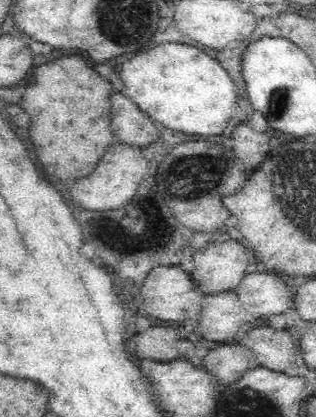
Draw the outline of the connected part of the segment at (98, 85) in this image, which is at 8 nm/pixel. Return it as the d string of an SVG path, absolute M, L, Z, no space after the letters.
M78 55L60 57L34 69L26 87L24 109L30 115L30 137L36 157L48 175L80 179L94 171L104 151L114 141L110 129L110 83L102 79Z

